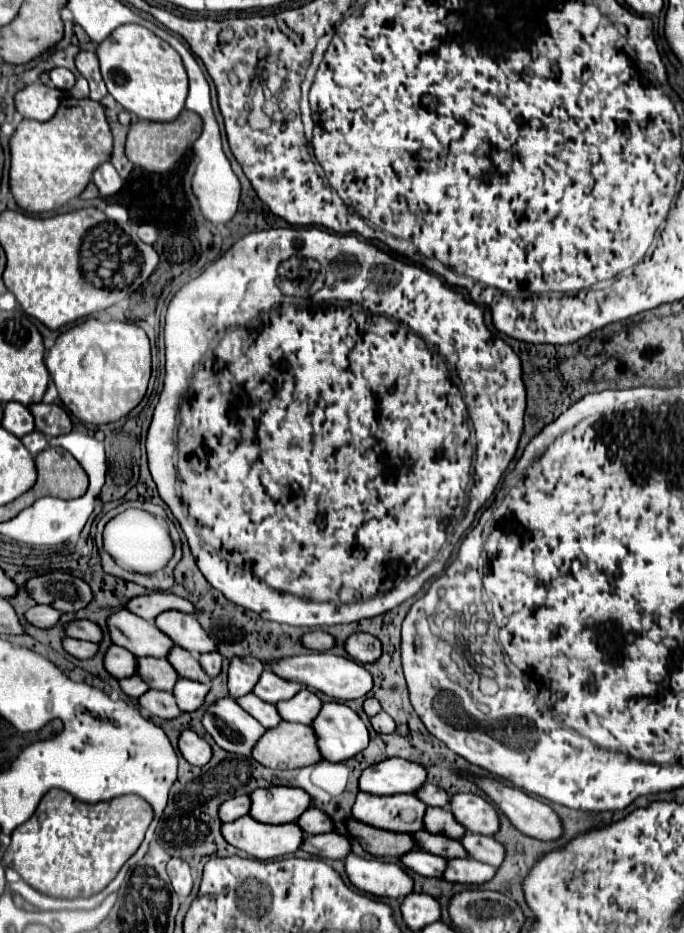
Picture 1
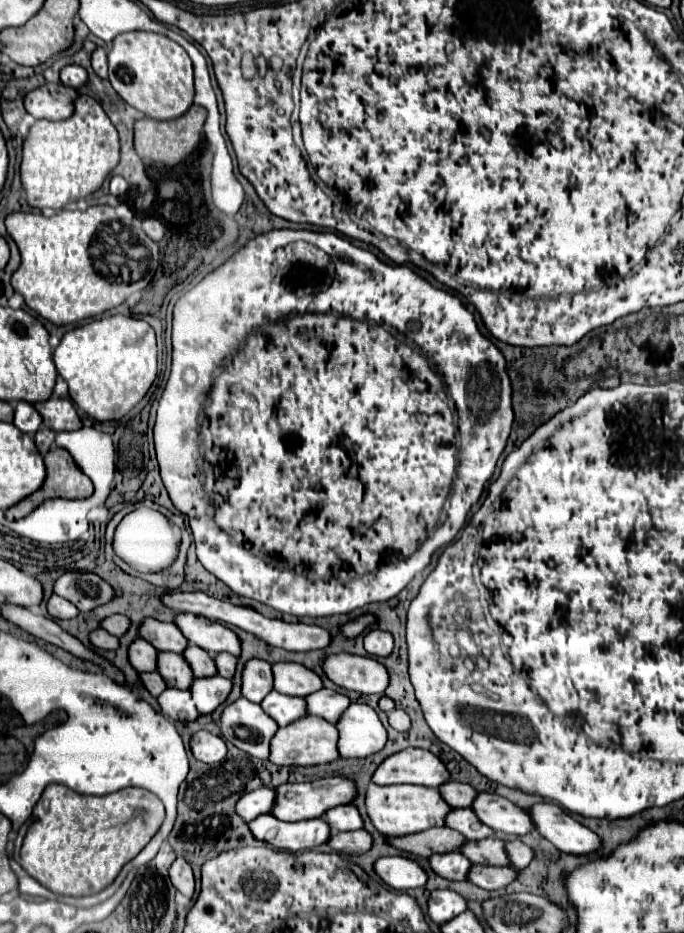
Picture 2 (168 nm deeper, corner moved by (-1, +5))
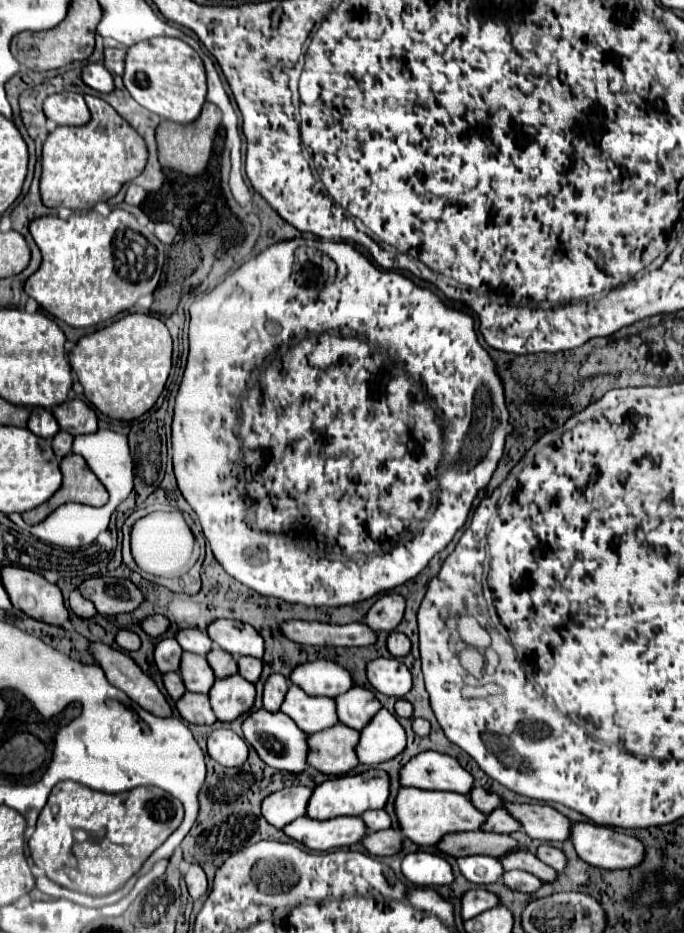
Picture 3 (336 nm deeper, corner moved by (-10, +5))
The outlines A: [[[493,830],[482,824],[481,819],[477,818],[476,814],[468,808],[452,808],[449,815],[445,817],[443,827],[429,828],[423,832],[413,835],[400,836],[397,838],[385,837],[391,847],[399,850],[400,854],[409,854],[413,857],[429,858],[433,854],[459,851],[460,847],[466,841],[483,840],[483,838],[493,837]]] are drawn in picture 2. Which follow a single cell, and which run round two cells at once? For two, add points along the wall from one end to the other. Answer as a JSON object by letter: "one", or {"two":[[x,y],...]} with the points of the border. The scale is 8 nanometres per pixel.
{"A":{"two":[[443,827],[447,826],[459,831],[467,840]]}}

